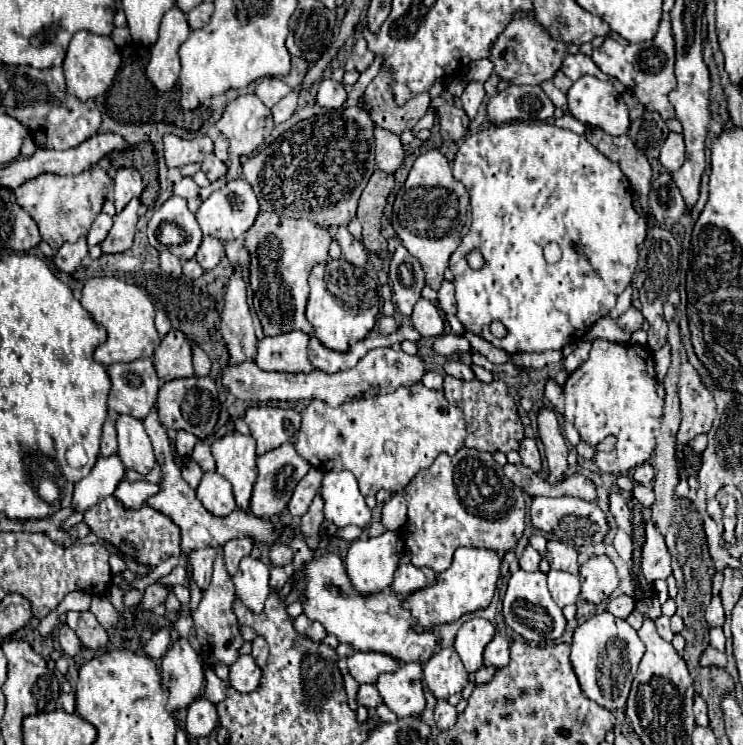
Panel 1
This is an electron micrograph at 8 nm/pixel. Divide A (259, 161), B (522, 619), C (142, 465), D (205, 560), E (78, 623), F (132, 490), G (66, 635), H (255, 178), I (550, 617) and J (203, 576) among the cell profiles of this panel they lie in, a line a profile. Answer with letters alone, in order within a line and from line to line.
A H
B I
C
D J
E
F
G

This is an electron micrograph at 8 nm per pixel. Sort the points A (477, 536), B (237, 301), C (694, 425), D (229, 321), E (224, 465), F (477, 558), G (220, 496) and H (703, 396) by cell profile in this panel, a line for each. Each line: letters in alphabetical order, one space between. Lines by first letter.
A
B D
C H
E
F
G

